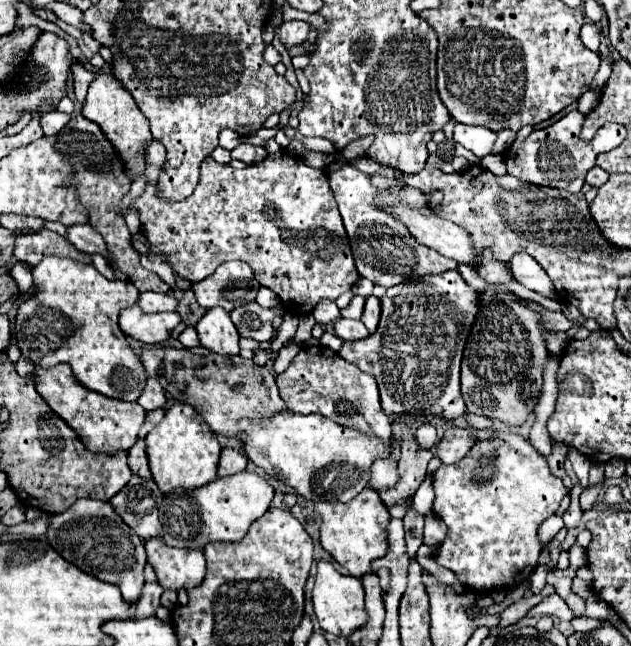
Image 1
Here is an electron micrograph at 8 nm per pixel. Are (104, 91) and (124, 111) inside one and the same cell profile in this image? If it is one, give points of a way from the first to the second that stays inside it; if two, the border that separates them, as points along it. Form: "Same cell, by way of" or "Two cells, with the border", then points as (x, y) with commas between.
Same cell, by way of (118, 95)

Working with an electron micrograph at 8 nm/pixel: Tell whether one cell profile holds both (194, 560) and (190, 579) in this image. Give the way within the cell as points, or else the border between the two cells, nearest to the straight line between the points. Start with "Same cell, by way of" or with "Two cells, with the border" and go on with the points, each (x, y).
Same cell, by way of (192, 570)

